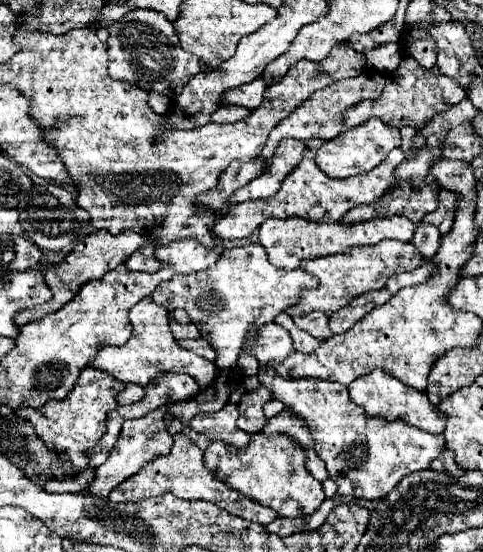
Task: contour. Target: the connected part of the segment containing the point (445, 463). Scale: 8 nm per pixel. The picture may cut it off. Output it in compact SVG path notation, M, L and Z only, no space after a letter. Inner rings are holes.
M444 451L444 455L440 455L438 459L432 461L432 469L448 473L450 477L458 477L464 473L462 467L458 467L458 463L454 461L454 453L452 451Z

